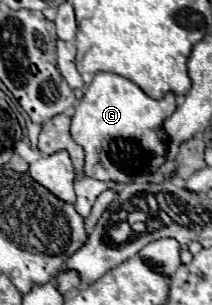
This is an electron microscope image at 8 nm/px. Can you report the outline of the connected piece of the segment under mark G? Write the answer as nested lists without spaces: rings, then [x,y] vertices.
[[[98,72],[94,74],[92,84],[76,104],[70,134],[74,142],[78,142],[84,152],[84,174],[102,182],[120,182],[128,184],[140,174],[148,174],[164,164],[166,160],[166,134],[162,130],[162,122],[176,110],[176,96],[170,92],[160,100],[154,100],[146,96],[134,82],[130,82],[124,76],[112,74],[112,72]]]

